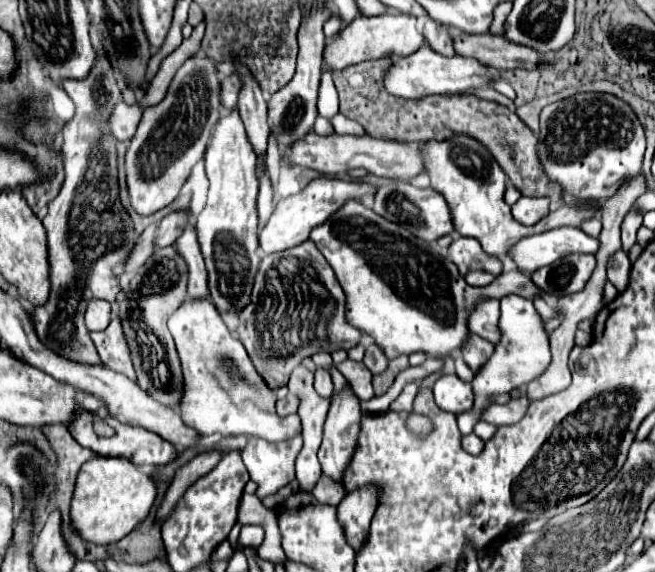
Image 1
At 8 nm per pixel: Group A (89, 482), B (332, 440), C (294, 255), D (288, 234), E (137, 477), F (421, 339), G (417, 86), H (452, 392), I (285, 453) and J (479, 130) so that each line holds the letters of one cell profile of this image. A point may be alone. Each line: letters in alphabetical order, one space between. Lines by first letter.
A E
B
C
D
F
G
H
I
J

